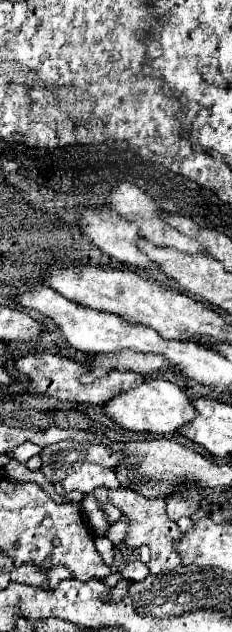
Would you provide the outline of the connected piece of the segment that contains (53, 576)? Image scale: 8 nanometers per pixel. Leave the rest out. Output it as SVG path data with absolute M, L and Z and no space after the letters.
M62 565L51 567L48 571L48 586L45 590L53 590L63 579L71 578L70 571Z

